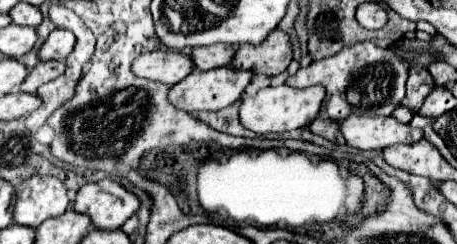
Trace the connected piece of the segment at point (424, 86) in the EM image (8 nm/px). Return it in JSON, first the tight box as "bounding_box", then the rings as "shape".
{"bounding_box":[401,68,435,114],"shape":[[[411,68],[409,70],[409,80],[407,80],[407,94],[405,100],[401,100],[401,106],[409,108],[413,114],[419,112],[425,96],[435,88],[435,82],[429,74],[429,70],[425,68]]]}

